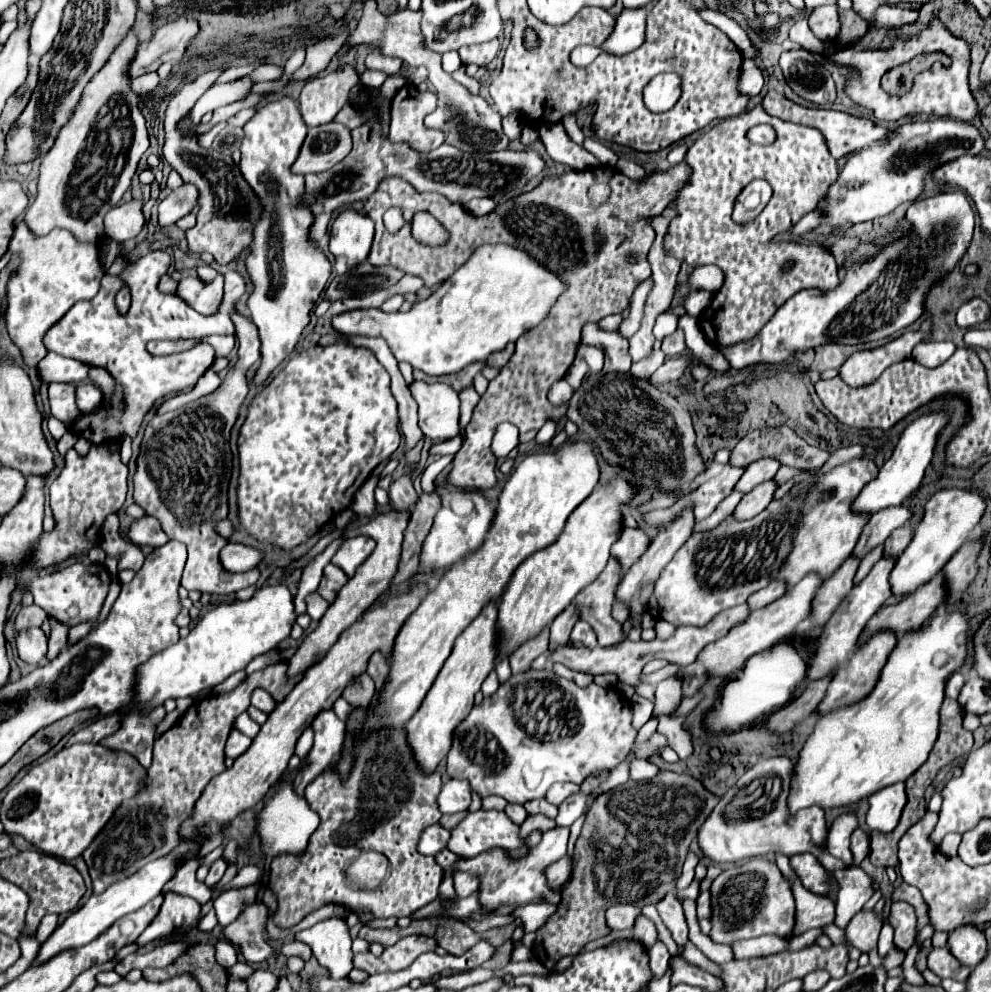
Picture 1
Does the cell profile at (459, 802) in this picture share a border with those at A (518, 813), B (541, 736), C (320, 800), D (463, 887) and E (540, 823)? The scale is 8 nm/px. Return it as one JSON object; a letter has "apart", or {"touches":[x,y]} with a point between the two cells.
{"A":"apart","B":{"touches":[463,779]},"C":{"touches":[436,800]},"D":"apart","E":"apart"}

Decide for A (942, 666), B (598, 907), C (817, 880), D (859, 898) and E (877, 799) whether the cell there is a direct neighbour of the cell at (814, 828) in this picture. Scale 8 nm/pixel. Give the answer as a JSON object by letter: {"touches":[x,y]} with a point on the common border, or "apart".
{"A":{"touches":[791,790]},"B":{"touches":[706,818]},"C":{"touches":[814,855]},"D":{"touches":[839,869]},"E":"apart"}

